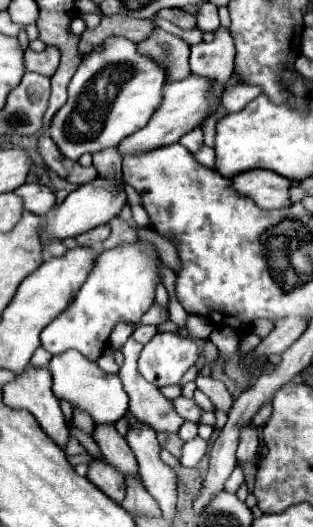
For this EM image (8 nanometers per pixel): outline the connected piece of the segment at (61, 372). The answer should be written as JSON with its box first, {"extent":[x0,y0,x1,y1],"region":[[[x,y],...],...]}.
{"extent":[48,350,128,424],"region":[[[76,350],[52,356],[48,370],[52,374],[52,392],[58,400],[68,400],[72,408],[78,408],[92,416],[96,424],[114,424],[128,412],[128,394],[116,374],[104,372],[96,362],[90,362]]]}

